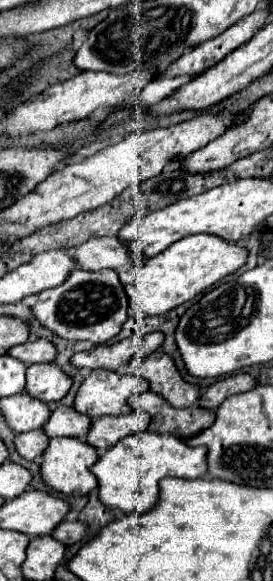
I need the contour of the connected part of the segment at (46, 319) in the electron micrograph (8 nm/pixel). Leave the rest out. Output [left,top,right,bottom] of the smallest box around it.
[33,268,129,344]

